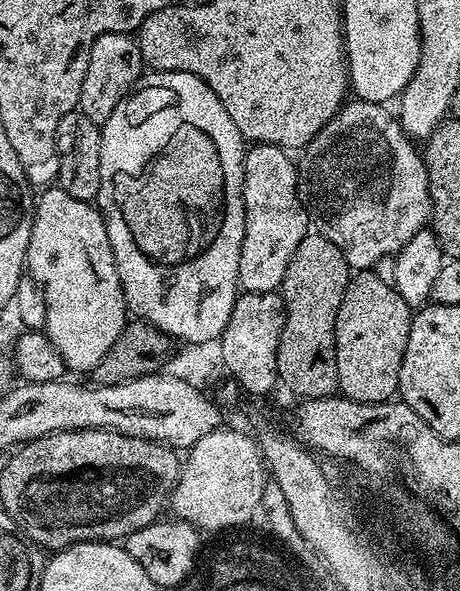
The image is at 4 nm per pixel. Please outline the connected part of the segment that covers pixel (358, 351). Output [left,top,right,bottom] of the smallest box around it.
[336,271,414,405]

